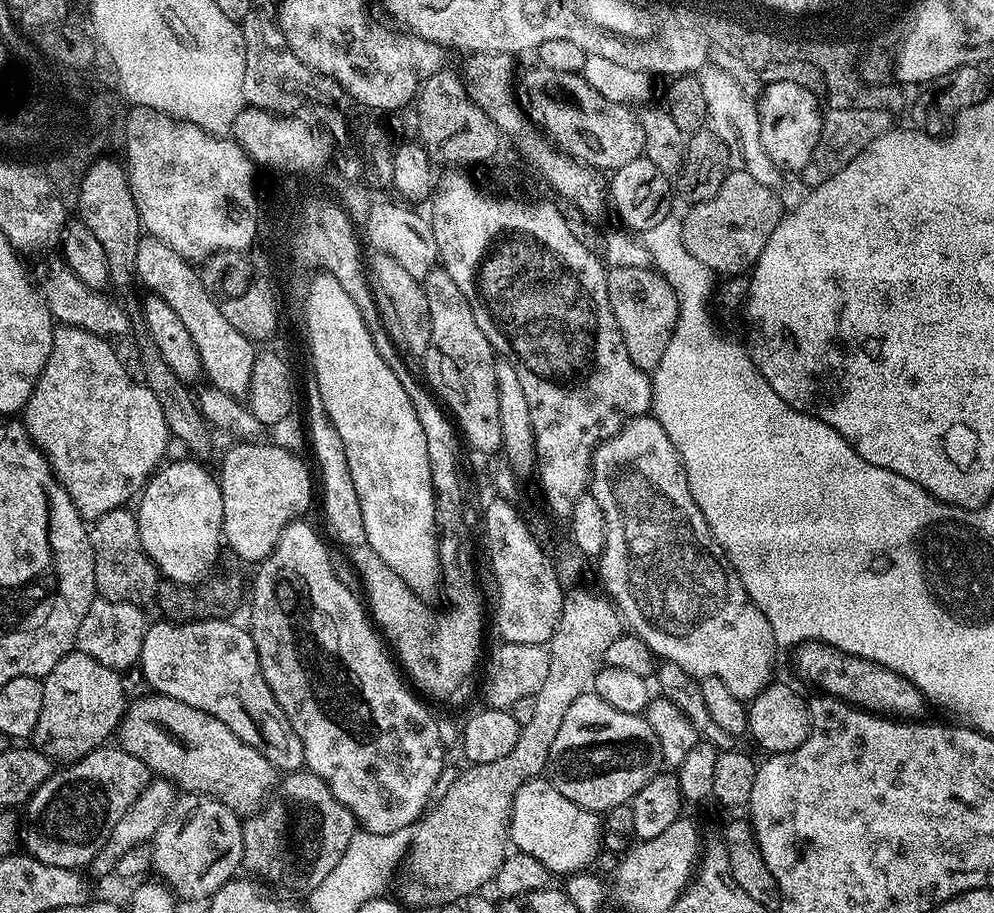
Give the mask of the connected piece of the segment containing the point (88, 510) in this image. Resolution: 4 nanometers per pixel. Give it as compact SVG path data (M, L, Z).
M60 324L59 326L53 327L50 358L46 362L40 379L37 380L34 390L30 394L27 404L25 404L22 409L22 423L24 429L28 432L28 437L36 443L36 447L39 448L40 451L43 452L44 457L48 459L48 464L52 468L53 474L56 475L56 480L66 490L66 494L70 494L70 498L74 502L78 514L85 522L95 522L98 518L102 518L102 514L127 505L129 503L127 500L130 499L132 495L133 499L133 497L143 489L144 485L147 484L149 476L157 471L158 465L165 459L170 443L170 433L167 428L166 419L162 414L162 408L158 404L158 399L143 382L137 379L135 375L132 377L131 374L124 369L123 362L116 357L115 350L108 344L111 343L109 343L105 337L95 336L92 332L75 328L69 324Z

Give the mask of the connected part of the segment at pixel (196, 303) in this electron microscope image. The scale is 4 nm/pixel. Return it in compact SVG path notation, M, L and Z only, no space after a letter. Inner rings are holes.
M145 235L137 242L135 279L140 284L144 283L151 295L162 298L162 302L166 302L166 306L178 314L182 326L190 330L190 338L194 338L194 346L200 352L200 366L206 380L208 376L207 383L232 397L243 397L250 386L257 349L252 349L255 348L253 341L238 334L238 330L234 330L234 326L222 318L222 310L218 310L212 296L206 294L202 286L199 271L177 252L170 250L166 242Z

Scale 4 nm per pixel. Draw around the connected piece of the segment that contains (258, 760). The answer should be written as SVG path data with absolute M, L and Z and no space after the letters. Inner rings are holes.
M159 694L147 695L140 696L133 704L131 701L127 705L124 719L118 729L118 737L120 736L119 743L124 751L144 763L149 773L172 781L181 793L197 792L200 795L213 796L237 814L251 813L269 799L268 791L271 788L273 791L278 784L277 769L272 767L271 762L262 753L242 742L242 738L238 738L238 734L234 734L234 730L230 730L226 722L218 722L218 718L186 706L186 702L181 700ZM164 732L168 735L168 740L160 740Z

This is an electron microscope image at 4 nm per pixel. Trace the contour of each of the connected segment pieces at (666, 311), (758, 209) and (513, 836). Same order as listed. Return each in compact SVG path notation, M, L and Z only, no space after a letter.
M651 267L613 268L608 272L606 294L610 298L614 322L618 322L618 330L622 334L626 354L630 354L634 366L645 370L656 369L676 325L678 302L670 282L666 282L666 278Z
M729 171L725 176L722 186L718 186L718 194L714 194L708 200L703 200L691 205L688 213L680 220L682 230L682 243L698 262L706 262L706 266L711 268L713 273L725 272L725 277L736 278L747 273L755 264L759 256L763 256L766 242L772 239L774 226L778 226L782 215L780 200L776 197L776 188L768 188L762 185L757 179L744 171Z
M548 778L528 780L512 803L510 840L515 851L538 858L549 873L575 874L585 871L602 848L602 820L589 808L570 802Z

